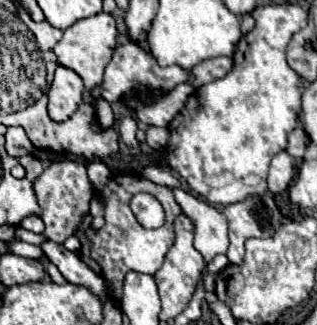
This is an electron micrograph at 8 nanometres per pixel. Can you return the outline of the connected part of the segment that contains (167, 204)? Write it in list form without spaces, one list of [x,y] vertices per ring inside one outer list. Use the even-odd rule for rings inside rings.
[[[116,175],[110,179],[110,183],[102,189],[102,201],[104,201],[104,217],[106,217],[106,225],[102,229],[88,229],[90,225],[90,217],[86,217],[78,229],[80,235],[80,259],[94,269],[98,275],[102,275],[104,279],[108,279],[112,283],[112,291],[114,291],[114,299],[120,301],[122,297],[122,283],[124,283],[124,275],[128,271],[138,271],[138,273],[150,273],[154,275],[160,267],[162,261],[170,249],[170,245],[174,243],[174,219],[182,213],[180,205],[174,201],[174,195],[170,193],[170,187],[166,185],[156,185],[148,179],[142,177],[134,177],[134,175]],[[138,191],[146,191],[152,193],[164,207],[166,211],[166,223],[158,229],[144,229],[132,209],[130,209],[130,199],[134,193]]]

